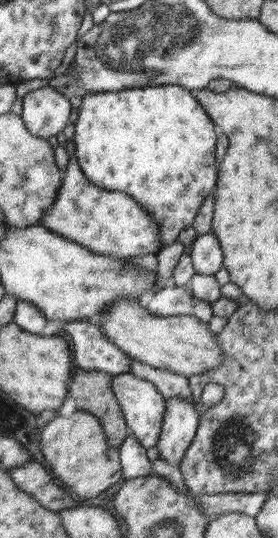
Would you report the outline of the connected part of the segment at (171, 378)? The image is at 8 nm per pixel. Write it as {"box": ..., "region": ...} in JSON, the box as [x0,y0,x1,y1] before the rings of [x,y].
{"box":[130,360,195,405],"region":[[[135,360],[130,364],[130,372],[135,377],[153,383],[153,386],[166,401],[169,399],[183,399],[194,405],[195,398],[193,398],[187,377],[164,369],[157,369],[152,365],[139,363]]]}

